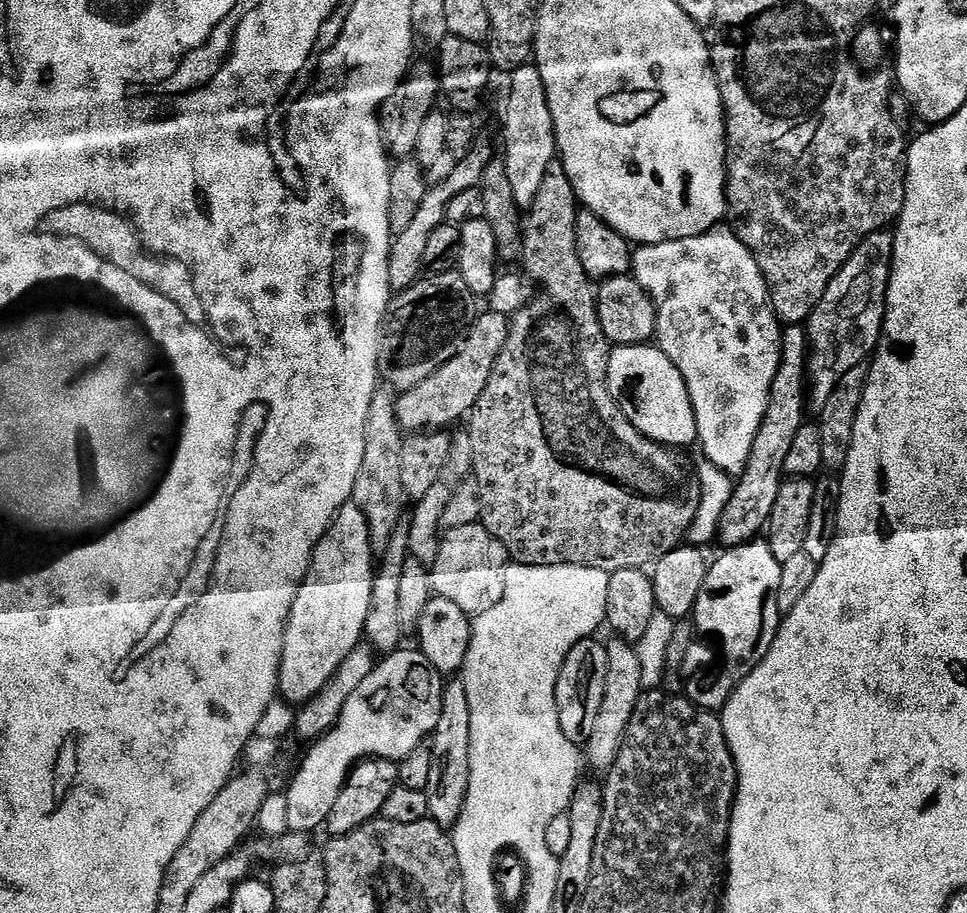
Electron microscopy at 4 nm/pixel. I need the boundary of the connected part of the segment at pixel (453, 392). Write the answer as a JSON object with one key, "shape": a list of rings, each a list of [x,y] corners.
{"shape":[[[484,310],[477,315],[476,323],[468,331],[464,344],[430,378],[422,378],[412,388],[405,388],[399,395],[396,404],[396,420],[401,429],[408,434],[420,434],[425,430],[442,430],[454,420],[460,420],[469,415],[476,400],[486,390],[486,382],[494,370],[494,362],[504,349],[508,340],[510,320],[505,313]]]}

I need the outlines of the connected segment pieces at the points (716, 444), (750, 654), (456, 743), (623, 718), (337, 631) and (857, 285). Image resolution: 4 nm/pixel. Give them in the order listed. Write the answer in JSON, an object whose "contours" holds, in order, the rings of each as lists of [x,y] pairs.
{"contours":[[[[717,226],[710,232],[703,232],[690,238],[678,238],[661,244],[645,244],[637,247],[634,252],[634,278],[639,281],[649,295],[658,303],[658,315],[656,318],[656,335],[659,347],[680,368],[685,382],[692,395],[692,405],[696,410],[696,435],[699,447],[704,447],[707,463],[718,466],[724,472],[739,474],[748,464],[750,454],[754,450],[754,438],[758,438],[758,430],[764,421],[764,415],[770,402],[770,390],[774,386],[774,378],[778,374],[780,365],[780,352],[784,349],[784,333],[782,320],[773,303],[770,281],[764,273],[764,265],[761,257],[743,235],[727,232],[724,226]]],[[[760,543],[740,544],[721,551],[721,556],[712,560],[712,569],[696,603],[694,619],[699,635],[713,636],[720,647],[716,669],[690,681],[686,689],[688,699],[701,708],[723,709],[734,690],[766,658],[770,646],[774,646],[782,619],[779,598],[784,565],[771,543]]],[[[463,679],[456,680],[444,689],[444,706],[440,721],[434,733],[435,775],[430,788],[431,819],[438,824],[452,826],[459,821],[465,800],[468,798],[468,785],[472,778],[472,701],[466,694]]],[[[608,648],[608,686],[606,688],[606,698],[602,704],[602,714],[598,716],[598,726],[594,726],[594,734],[587,737],[588,752],[586,748],[586,760],[593,764],[598,771],[607,773],[616,765],[616,759],[620,756],[620,751],[624,745],[624,739],[628,736],[628,727],[634,718],[634,710],[638,706],[640,697],[645,691],[642,676],[642,666],[640,665],[640,657],[635,651],[632,652],[628,648]]],[[[355,502],[344,504],[314,550],[304,584],[294,600],[288,629],[284,632],[284,658],[280,663],[278,692],[295,706],[303,706],[316,697],[330,682],[330,678],[334,678],[342,662],[346,662],[346,656],[355,648],[361,647],[376,582],[377,569],[374,560],[372,564],[372,552],[374,553],[374,545],[367,515]]],[[[881,230],[866,237],[844,263],[840,273],[832,279],[822,302],[818,302],[808,317],[810,400],[816,406],[826,403],[840,379],[875,353],[884,334],[884,315],[888,313],[888,287],[892,281],[895,250],[896,237],[891,231]]]]}

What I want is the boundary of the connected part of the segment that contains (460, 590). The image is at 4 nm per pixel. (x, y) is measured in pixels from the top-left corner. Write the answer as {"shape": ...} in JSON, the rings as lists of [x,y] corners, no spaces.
{"shape":[[[483,523],[448,528],[439,541],[439,548],[436,565],[433,563],[430,568],[435,595],[458,601],[470,610],[493,608],[504,596],[506,569],[510,564],[509,549]]]}

